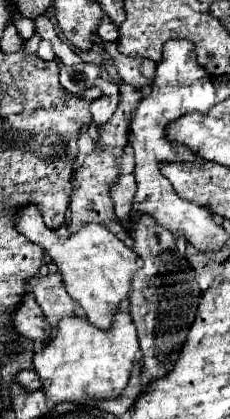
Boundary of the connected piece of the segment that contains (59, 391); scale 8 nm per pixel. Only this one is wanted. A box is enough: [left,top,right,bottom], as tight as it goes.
[34,309,136,403]

